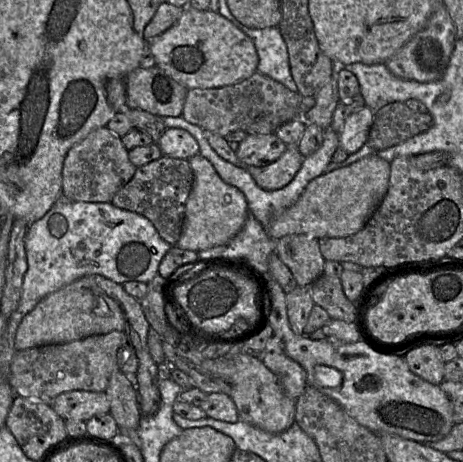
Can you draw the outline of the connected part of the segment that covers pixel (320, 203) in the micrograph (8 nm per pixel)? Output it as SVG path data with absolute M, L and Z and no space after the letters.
M369 155L348 166L324 172L306 185L292 206L272 220L267 234L274 240L292 234L304 234L319 240L359 232L386 195L390 172L390 163L378 155Z

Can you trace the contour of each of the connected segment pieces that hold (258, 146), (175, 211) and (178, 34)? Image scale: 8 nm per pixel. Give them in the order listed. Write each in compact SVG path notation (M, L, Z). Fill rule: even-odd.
M248 134L242 140L235 152L239 160L250 166L264 166L277 160L287 149L285 144L277 135Z
M162 155L137 167L134 176L113 196L111 203L149 219L160 237L175 246L183 230L185 205L193 184L193 171L187 159Z
M186 7L168 30L148 41L155 65L174 80L191 88L218 88L253 75L259 57L253 40L218 11Z

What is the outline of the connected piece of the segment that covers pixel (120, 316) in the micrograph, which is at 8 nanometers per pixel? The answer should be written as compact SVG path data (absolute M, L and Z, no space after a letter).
M84 276L46 296L22 319L16 331L15 348L20 351L68 343L93 335L124 331L124 328L125 316L119 304L91 277Z

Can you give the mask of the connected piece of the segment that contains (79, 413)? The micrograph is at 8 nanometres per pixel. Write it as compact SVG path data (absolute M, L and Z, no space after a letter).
M73 390L58 395L51 407L64 421L86 422L95 415L109 413L110 401L104 391Z

